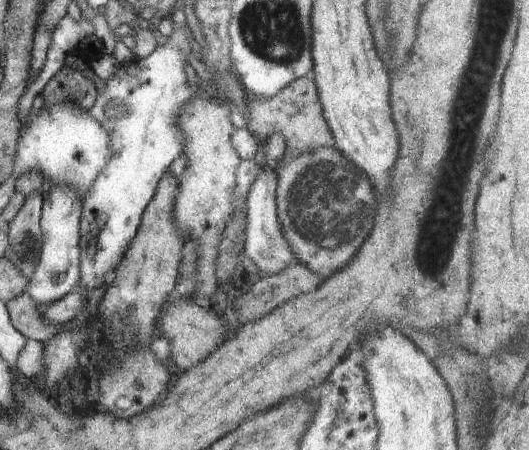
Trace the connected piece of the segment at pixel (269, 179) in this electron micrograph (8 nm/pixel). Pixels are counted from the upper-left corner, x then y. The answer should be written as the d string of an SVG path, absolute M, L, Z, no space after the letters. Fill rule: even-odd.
M272 162L268 165L263 165L261 173L255 177L245 207L247 215L245 215L245 249L243 255L253 261L259 269L259 274L277 275L281 273L285 267L289 267L294 261L289 245L285 243L285 239L281 237L279 231L279 220L275 205L275 189L277 185L277 174L275 166Z

